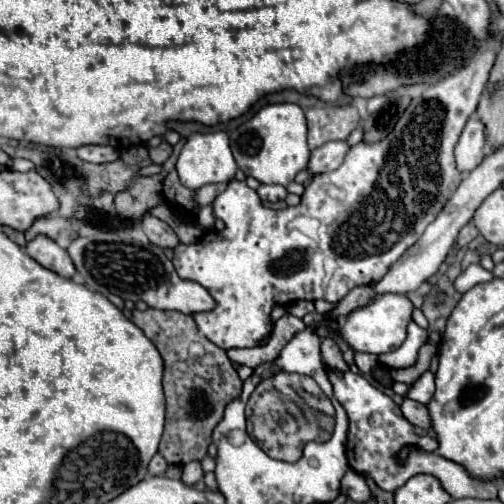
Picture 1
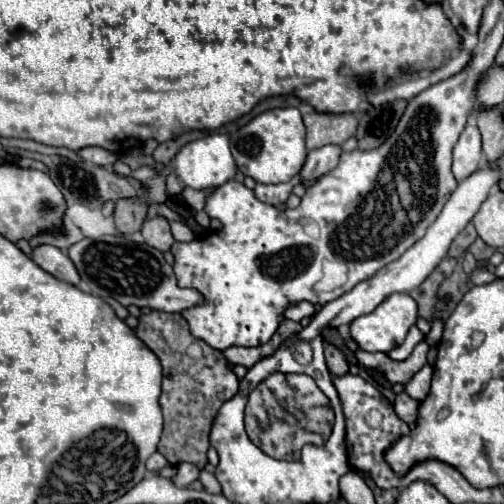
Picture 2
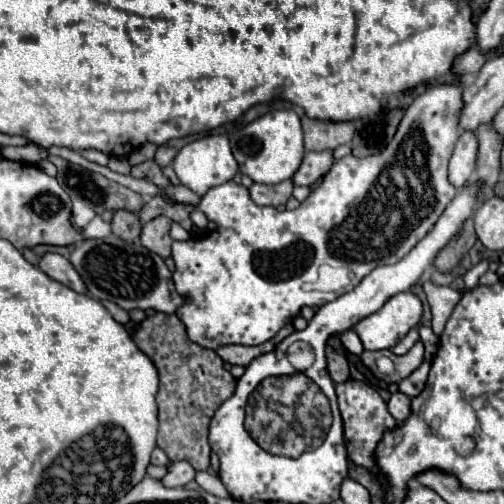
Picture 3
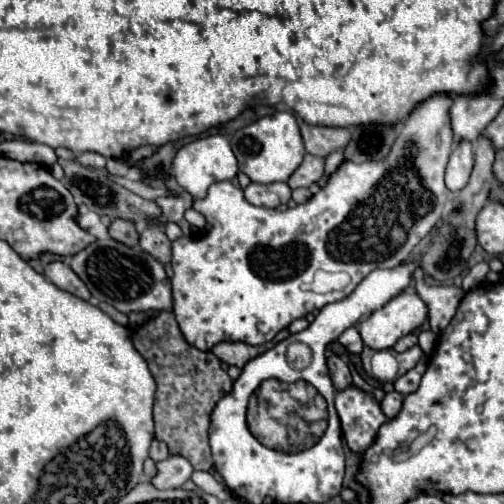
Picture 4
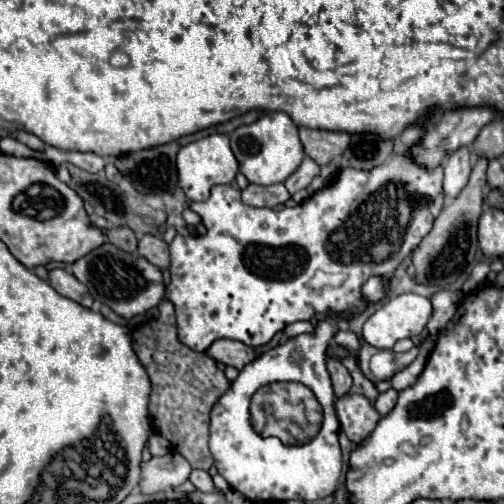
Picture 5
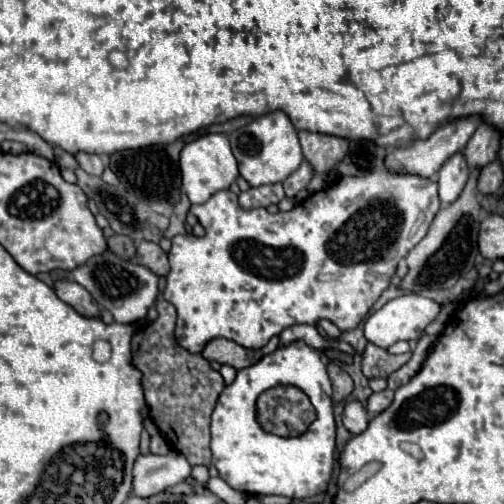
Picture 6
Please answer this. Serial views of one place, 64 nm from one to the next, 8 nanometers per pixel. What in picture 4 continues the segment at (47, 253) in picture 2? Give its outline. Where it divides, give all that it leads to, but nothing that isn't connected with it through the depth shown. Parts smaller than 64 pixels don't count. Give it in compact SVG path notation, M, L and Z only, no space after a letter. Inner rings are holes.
M54 262L50 266L46 266L44 270L44 276L54 284L58 286L60 290L64 292L70 292L82 300L90 300L90 292L86 288L86 284L64 264L64 262Z

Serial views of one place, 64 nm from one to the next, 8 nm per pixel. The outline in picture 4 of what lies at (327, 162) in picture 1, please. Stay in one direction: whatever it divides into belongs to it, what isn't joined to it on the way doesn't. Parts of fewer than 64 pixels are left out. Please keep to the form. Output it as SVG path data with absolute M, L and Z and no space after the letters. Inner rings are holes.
M306 154L304 162L298 166L298 170L288 178L288 186L290 190L300 188L300 186L310 186L312 182L318 182L324 174L324 158Z

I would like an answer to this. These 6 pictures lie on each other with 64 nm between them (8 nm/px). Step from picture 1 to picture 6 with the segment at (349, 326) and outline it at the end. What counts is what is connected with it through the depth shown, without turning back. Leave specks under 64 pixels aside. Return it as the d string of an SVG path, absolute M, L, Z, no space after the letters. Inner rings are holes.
M406 294L406 296L398 296L394 300L390 300L388 304L384 304L380 310L376 310L364 324L364 334L368 338L368 342L380 346L380 348L388 348L398 340L418 340L424 332L424 328L434 322L440 314L442 306L430 298L424 298L420 294Z

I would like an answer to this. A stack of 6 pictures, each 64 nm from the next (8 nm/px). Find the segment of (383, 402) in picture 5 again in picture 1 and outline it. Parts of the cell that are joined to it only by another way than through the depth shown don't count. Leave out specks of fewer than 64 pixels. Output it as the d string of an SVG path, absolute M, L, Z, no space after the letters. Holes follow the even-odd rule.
M404 396L402 404L400 404L400 410L402 410L402 416L420 432L424 434L430 434L430 418L428 418L428 410L424 404L420 402L414 402L410 400L408 396Z

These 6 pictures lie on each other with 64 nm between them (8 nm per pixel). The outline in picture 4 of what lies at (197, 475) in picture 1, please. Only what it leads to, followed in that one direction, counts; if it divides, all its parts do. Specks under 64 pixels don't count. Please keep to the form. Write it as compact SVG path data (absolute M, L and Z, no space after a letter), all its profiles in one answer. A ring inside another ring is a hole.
M170 454L166 460L156 462L156 476L150 478L152 486L158 490L166 490L166 488L180 488L194 472L192 464L176 454Z

